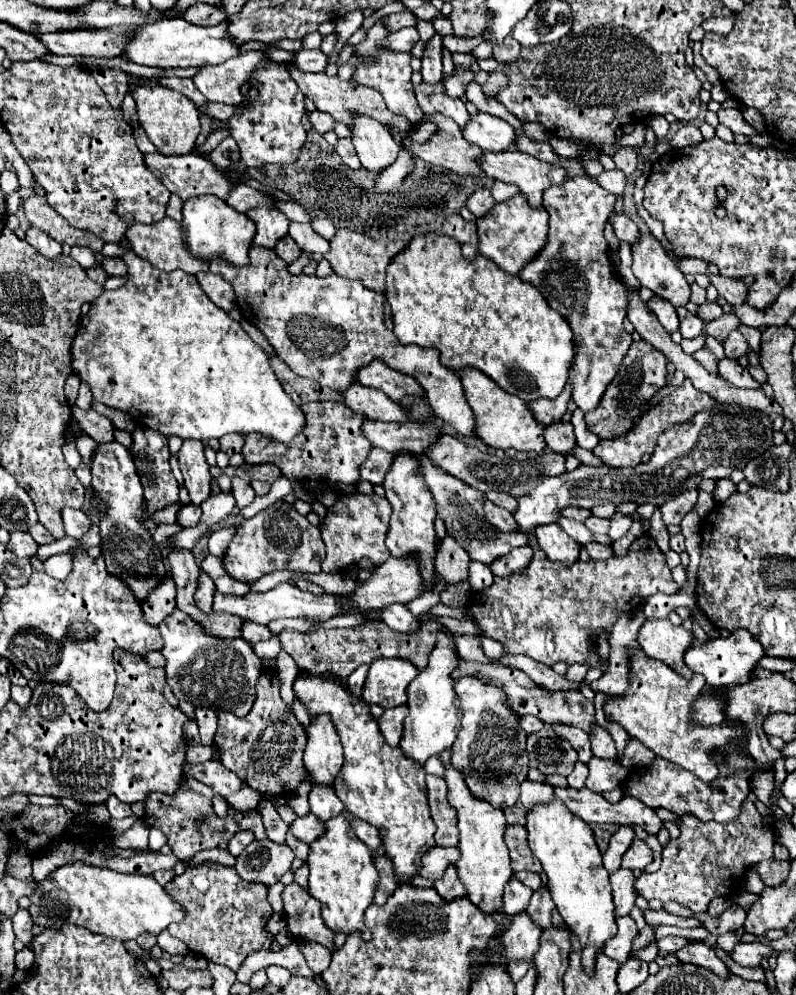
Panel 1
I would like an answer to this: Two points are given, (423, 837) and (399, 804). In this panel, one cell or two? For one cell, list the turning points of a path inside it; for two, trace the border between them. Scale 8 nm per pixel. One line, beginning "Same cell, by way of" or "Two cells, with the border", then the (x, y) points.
Same cell, by way of (418, 834)

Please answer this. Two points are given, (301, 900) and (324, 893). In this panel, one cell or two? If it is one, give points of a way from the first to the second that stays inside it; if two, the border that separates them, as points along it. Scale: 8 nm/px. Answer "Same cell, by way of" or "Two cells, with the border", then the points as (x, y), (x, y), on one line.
Two cells, with the border (307, 888), (307, 891), (309, 891), (309, 893), (320, 903), (321, 915), (323, 916), (323, 921), (325, 922), (325, 925), (333, 933), (336, 934)

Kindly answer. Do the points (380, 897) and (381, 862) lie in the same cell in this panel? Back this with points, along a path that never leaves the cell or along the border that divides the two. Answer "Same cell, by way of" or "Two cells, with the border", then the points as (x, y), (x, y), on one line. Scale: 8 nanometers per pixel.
Same cell, by way of (382, 891)

